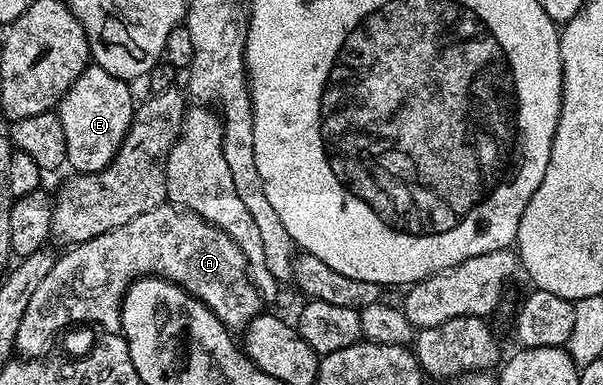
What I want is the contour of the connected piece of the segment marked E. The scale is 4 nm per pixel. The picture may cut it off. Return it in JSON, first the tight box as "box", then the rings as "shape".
{"box":[58,64,134,174],"shape":[[[95,64],[88,65],[64,93],[58,113],[62,132],[66,136],[67,165],[77,174],[97,174],[114,160],[122,140],[132,123],[134,101],[128,91],[129,83],[104,71]]]}

